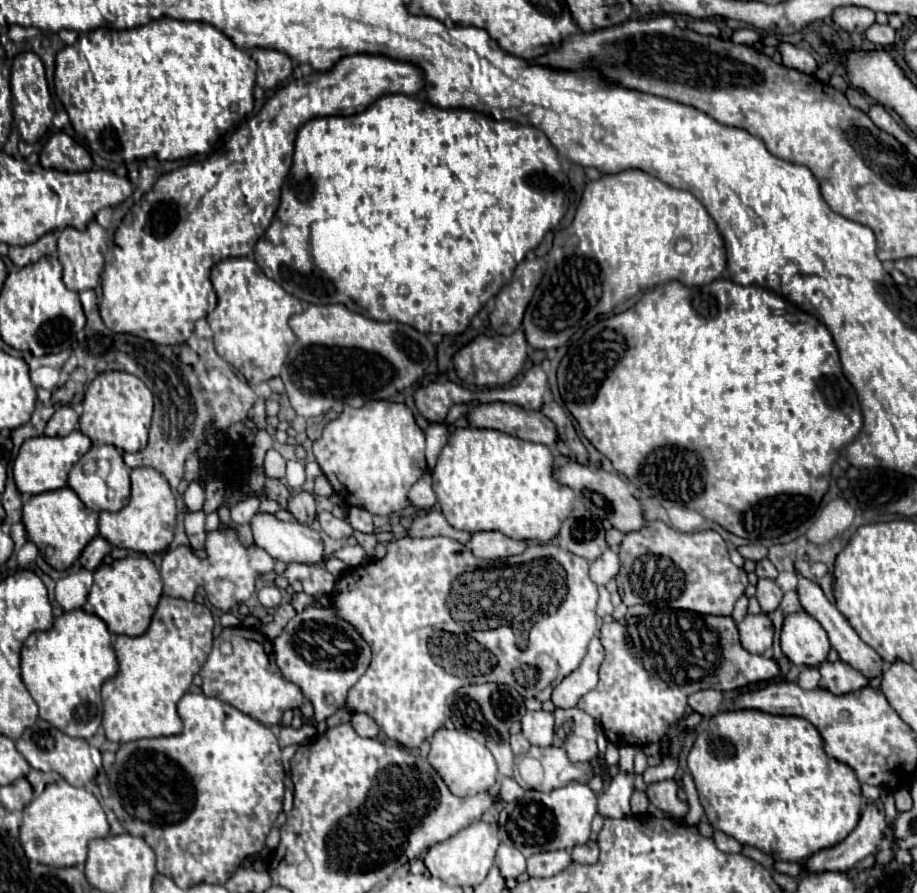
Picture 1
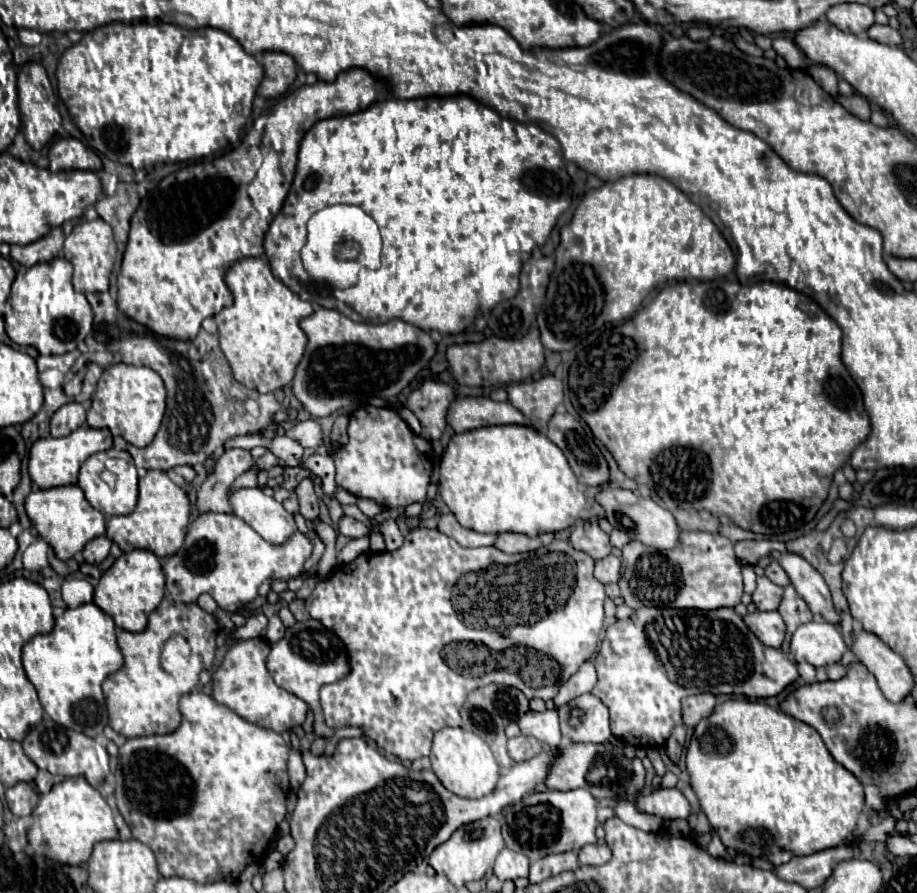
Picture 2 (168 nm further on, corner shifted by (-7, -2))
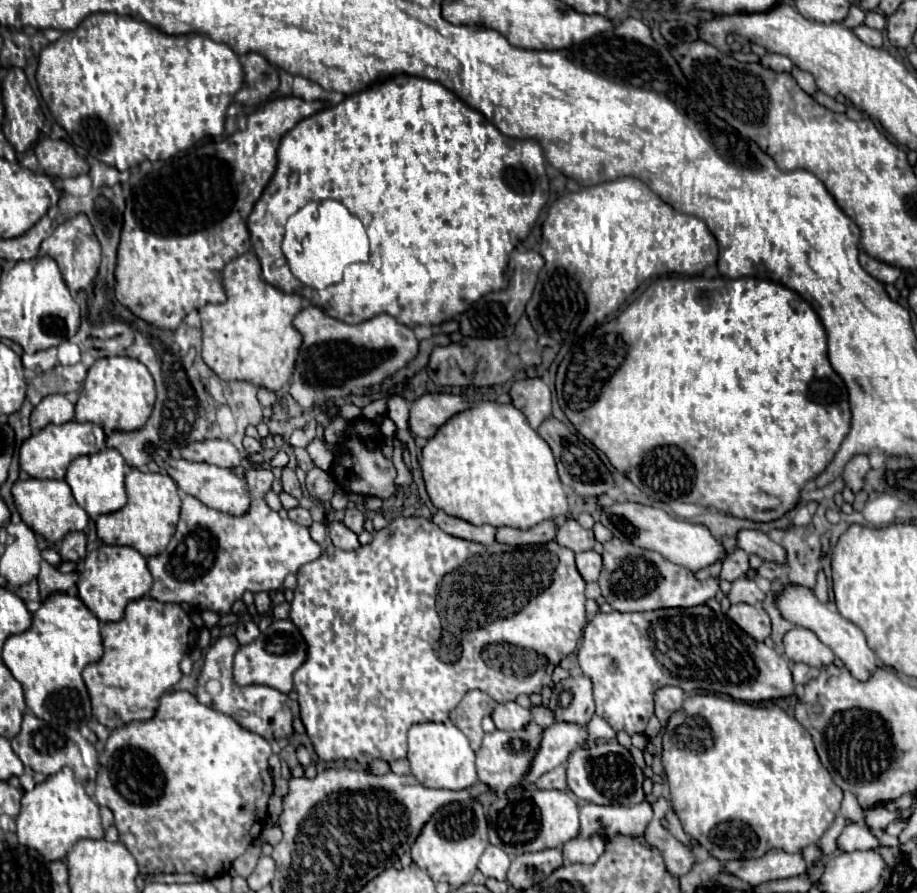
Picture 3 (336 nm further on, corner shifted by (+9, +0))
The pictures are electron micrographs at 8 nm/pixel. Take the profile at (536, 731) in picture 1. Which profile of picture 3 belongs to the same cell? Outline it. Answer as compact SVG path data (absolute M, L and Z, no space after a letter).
M506 702L496 706L496 712L492 712L492 720L498 730L522 730L530 724L532 710L526 710L516 702Z

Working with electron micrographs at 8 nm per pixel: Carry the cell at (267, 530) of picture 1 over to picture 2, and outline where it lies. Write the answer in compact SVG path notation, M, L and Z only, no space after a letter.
M260 488L234 490L230 492L228 502L232 506L232 512L268 542L282 544L296 532L296 524L284 510L282 502L266 496Z

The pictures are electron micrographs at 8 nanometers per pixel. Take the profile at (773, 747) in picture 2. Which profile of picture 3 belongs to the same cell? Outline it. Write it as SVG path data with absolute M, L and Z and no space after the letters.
M714 694L686 698L684 708L680 712L674 712L666 724L662 762L664 762L664 770L668 776L668 786L670 786L670 794L672 794L672 810L678 814L686 834L690 838L698 840L702 846L708 848L710 854L716 854L724 862L738 860L738 858L760 858L770 848L782 848L784 852L800 852L808 844L818 842L824 836L824 832L832 826L836 814L840 812L842 790L834 784L830 772L820 764L820 758L814 750L812 736L796 718L790 718L782 708L778 708L772 702L748 704L748 702L740 702L740 700L732 700L732 698L720 698Z

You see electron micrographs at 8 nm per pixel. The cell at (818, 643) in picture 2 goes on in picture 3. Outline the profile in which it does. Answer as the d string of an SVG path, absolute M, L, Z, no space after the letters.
M792 628L790 632L786 632L784 636L784 654L792 660L792 662L804 662L808 666L814 668L822 668L832 664L834 660L834 652L820 642L820 638L808 630L808 628Z

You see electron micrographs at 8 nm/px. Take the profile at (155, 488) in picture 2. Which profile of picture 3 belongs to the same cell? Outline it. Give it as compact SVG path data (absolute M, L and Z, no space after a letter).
M132 468L126 474L126 492L128 492L128 502L124 508L96 518L98 538L104 544L130 546L146 558L164 552L164 548L172 538L172 532L176 530L178 514L180 514L180 492L176 482L168 474L140 472Z

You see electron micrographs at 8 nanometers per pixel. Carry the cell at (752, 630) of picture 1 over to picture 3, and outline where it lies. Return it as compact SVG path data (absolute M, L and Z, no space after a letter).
M734 604L728 616L756 642L764 642L770 636L770 618L760 604Z

